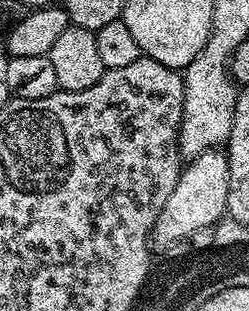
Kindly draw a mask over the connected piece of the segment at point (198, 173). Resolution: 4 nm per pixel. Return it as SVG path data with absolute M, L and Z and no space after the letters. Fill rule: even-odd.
M215 148L189 159L178 175L176 188L172 188L172 196L164 200L164 208L160 208L160 216L156 216L150 230L151 243L166 252L177 242L200 234L202 228L217 226L226 214L229 191L228 160L221 149Z

